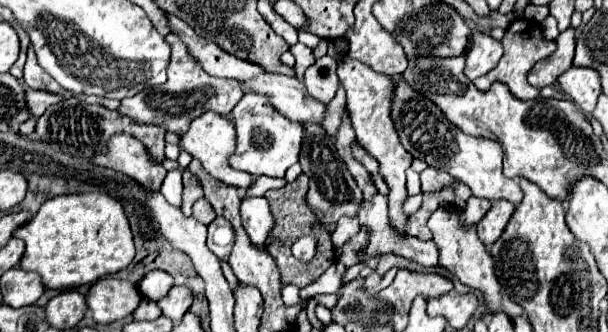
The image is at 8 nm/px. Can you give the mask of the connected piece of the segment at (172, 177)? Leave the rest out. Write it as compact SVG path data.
M172 170L167 172L160 191L164 195L167 201L176 207L180 207L182 204L182 172L178 170Z

